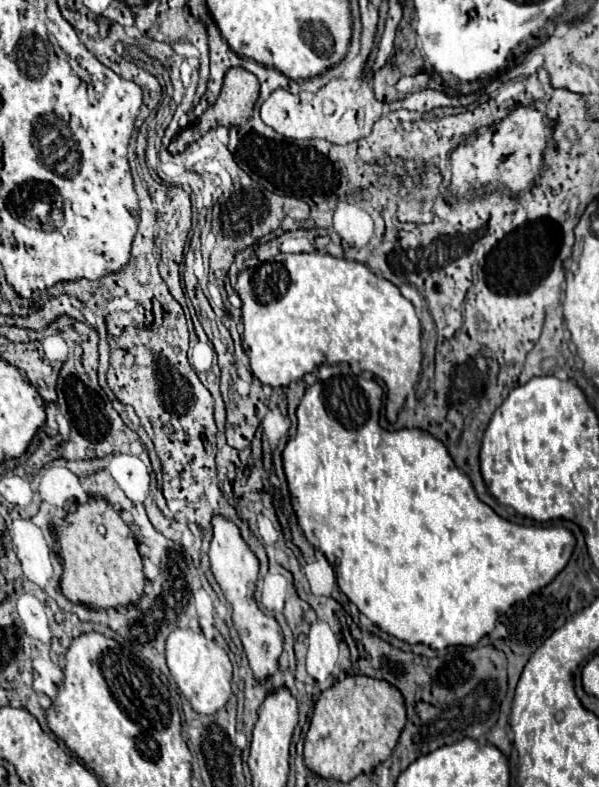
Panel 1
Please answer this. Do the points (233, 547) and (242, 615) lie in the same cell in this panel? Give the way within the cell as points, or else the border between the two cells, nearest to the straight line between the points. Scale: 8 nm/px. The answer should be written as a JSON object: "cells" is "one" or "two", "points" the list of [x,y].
{"cells":"one","points":[[234,595]]}

